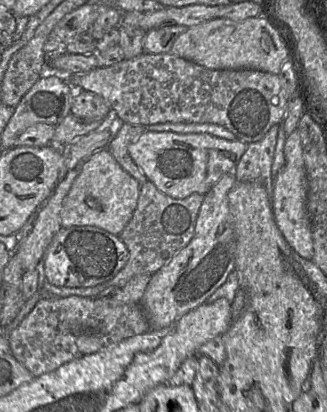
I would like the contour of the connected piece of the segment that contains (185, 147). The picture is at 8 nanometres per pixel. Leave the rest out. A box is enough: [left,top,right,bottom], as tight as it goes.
[128,131,246,199]

